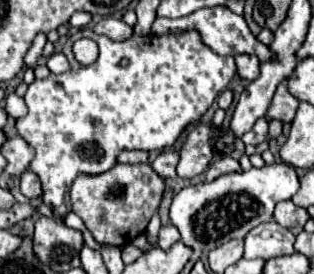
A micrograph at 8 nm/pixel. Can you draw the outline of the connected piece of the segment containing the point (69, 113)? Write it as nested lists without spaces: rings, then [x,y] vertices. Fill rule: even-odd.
[[[80,29],[70,35],[64,45],[64,55],[68,57],[72,71],[62,75],[50,75],[46,79],[36,79],[24,101],[28,105],[28,115],[16,121],[16,129],[24,141],[28,141],[36,157],[30,163],[30,171],[34,171],[42,181],[44,203],[54,209],[56,219],[64,217],[70,211],[70,187],[80,173],[104,173],[114,167],[116,157],[124,149],[144,149],[144,151],[160,151],[172,147],[178,135],[186,129],[186,125],[198,121],[206,109],[214,103],[218,93],[222,93],[230,79],[236,73],[234,57],[220,57],[210,47],[206,47],[198,35],[198,31],[186,31],[182,35],[132,35],[126,41],[112,41],[104,35],[96,35],[92,29]],[[88,37],[98,43],[100,55],[96,63],[88,67],[80,67],[80,63],[72,55],[74,41]],[[128,57],[128,65],[120,67],[120,59]]]

